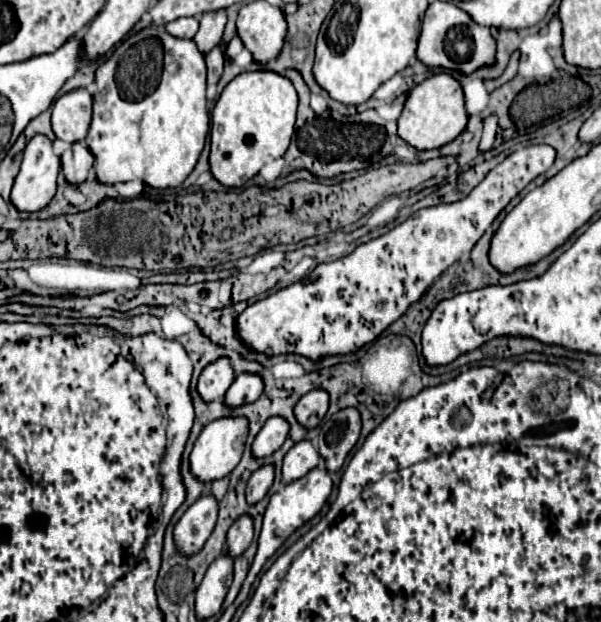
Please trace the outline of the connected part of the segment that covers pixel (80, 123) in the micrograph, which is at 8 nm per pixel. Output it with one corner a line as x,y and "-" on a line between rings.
73,89
61,95
51,107
53,131
67,143
83,141
91,123
91,95
87,89

